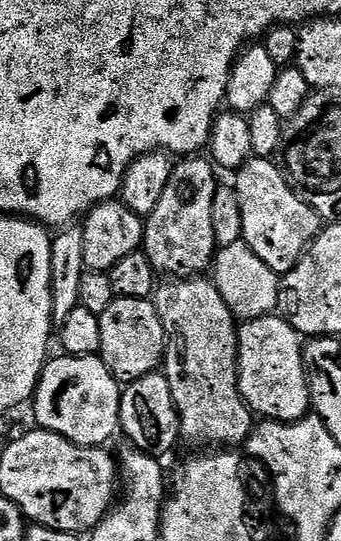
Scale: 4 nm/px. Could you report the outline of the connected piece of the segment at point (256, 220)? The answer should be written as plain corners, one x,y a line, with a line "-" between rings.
252,156
241,169
236,170
235,188
239,207
243,211
241,235
245,244
279,275
293,269
305,254
309,244
323,228
322,214
306,203
304,196
291,184
280,164

